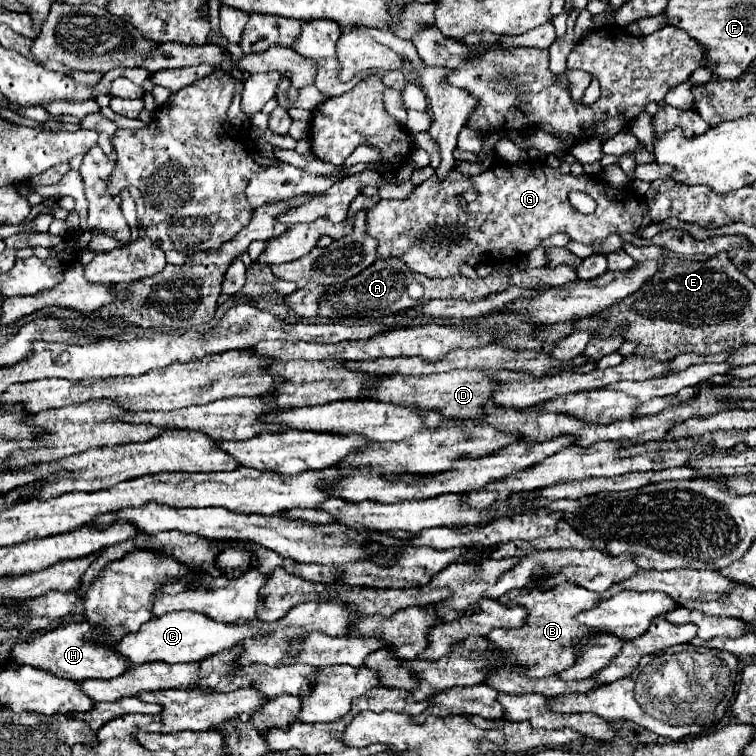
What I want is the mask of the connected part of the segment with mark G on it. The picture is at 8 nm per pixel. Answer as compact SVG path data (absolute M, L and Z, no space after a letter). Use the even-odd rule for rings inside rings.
M522 162L522 164L496 164L488 168L486 172L478 176L464 176L458 170L452 168L452 172L446 176L446 180L436 182L422 182L414 194L406 200L380 200L378 204L364 208L366 212L366 234L376 238L378 242L378 258L388 256L400 256L404 264L418 274L424 274L426 278L448 278L448 276L460 276L462 266L478 266L478 264L492 264L492 260L512 260L518 256L526 256L534 248L540 246L540 242L556 232L564 232L574 242L582 242L592 246L598 240L606 240L610 234L634 234L644 218L646 202L632 186L614 188L604 180L590 178L586 174L574 176L574 174L562 174L558 168L550 168L544 162ZM466 190L476 190L476 200L460 206L458 196L462 196ZM572 190L582 190L590 194L596 200L596 212L594 214L580 214L572 208L568 202L568 194Z

